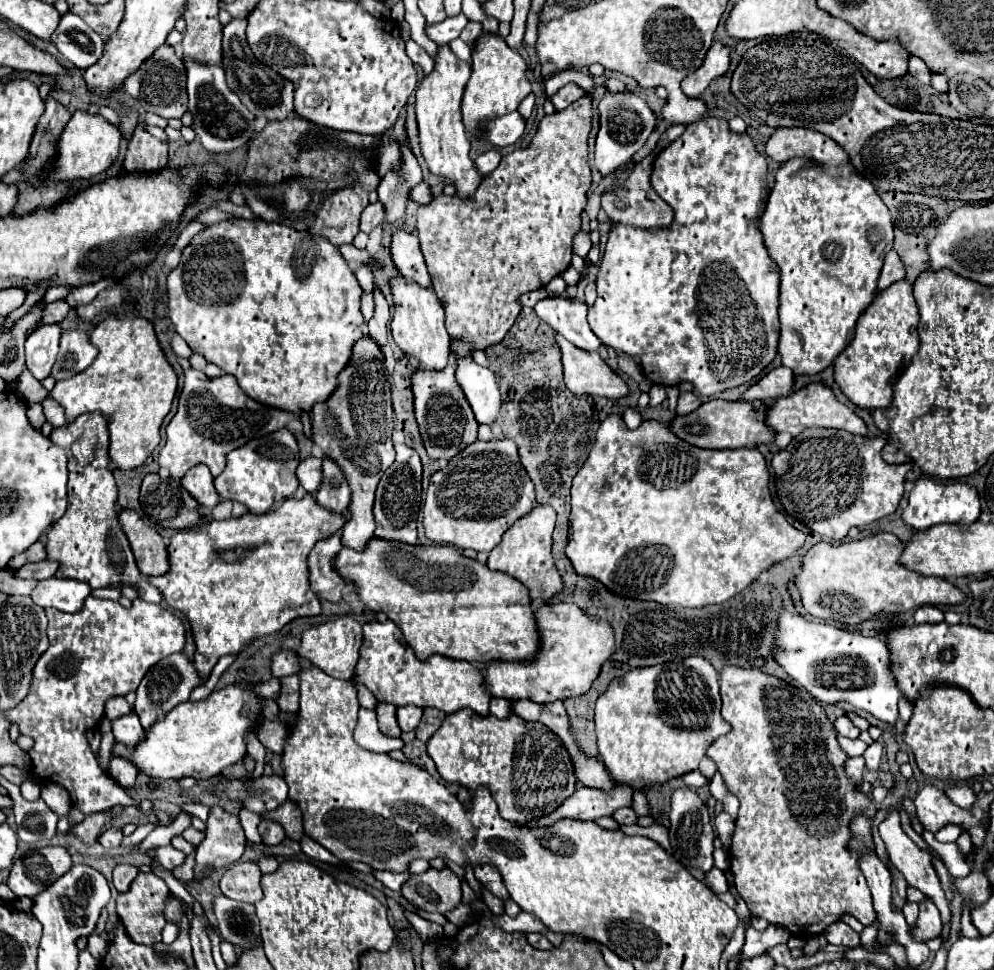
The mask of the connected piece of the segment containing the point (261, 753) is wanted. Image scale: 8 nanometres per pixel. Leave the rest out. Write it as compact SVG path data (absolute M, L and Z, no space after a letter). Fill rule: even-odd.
M251 731L251 733L247 735L247 757L255 761L255 769L252 772L252 777L255 777L255 779L263 775L265 753L267 753L267 749L259 743L259 739L257 739L255 731Z

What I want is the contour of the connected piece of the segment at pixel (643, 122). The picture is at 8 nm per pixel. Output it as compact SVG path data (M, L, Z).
M633 93L605 95L599 103L599 111L601 111L601 127L597 133L593 163L595 163L595 169L603 177L607 177L607 175L615 173L621 165L625 165L633 157L633 153L645 145L647 137L655 129L655 115L649 109L649 105Z

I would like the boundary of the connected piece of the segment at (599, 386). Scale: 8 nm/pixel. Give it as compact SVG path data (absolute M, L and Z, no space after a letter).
M555 335L555 341L561 349L565 385L571 393L587 393L607 399L627 395L625 381L615 375L615 371L611 371L611 367L597 353L585 353L583 349L577 349L569 341L565 341L565 337L561 335Z

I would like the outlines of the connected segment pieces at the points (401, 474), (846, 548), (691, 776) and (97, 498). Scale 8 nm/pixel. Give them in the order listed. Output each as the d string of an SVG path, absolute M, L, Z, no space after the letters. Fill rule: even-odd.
M395 445L397 457L393 465L383 473L377 493L375 493L375 537L383 539L393 539L393 541L403 541L409 545L417 543L417 513L421 505L421 461L415 449L407 445Z
M877 533L877 535L865 537L861 541L851 541L851 543L833 545L833 543L821 541L813 545L803 557L801 575L795 577L795 583L801 591L801 601L803 601L805 611L819 619L839 621L845 625L857 625L861 621L877 617L879 613L895 615L895 613L909 611L921 605L959 605L967 599L967 595L959 591L953 583L949 583L947 579L923 577L917 571L911 571L905 565L901 565L899 557L903 555L903 549L905 549L905 543L893 533Z
M691 771L691 773L683 775L683 777L681 777L681 781L683 781L687 787L703 787L703 785L707 785L707 783L709 783L709 781L699 773L699 771Z
M87 413L75 419L71 425L53 429L49 439L53 445L61 445L69 459L69 507L65 515L55 521L47 531L47 561L57 561L59 569L55 577L69 577L69 579L83 579L91 585L91 589L97 587L121 587L131 585L137 589L139 597L149 603L161 603L161 593L145 581L145 575L137 569L137 563L133 559L129 541L125 533L121 531L117 523L117 485L113 479L113 473L109 471L109 431L107 421L99 413ZM85 425L95 431L97 443L95 443L95 457L87 465L79 465L77 459L71 453L71 445L83 435Z

